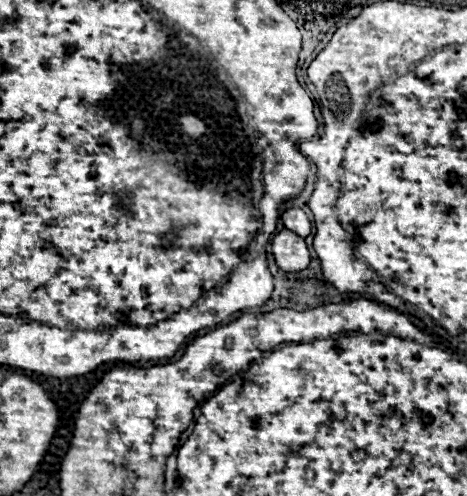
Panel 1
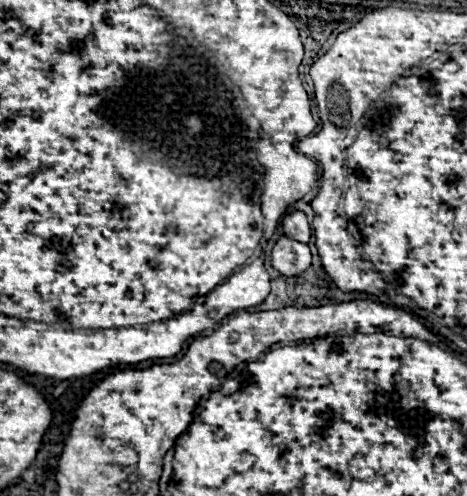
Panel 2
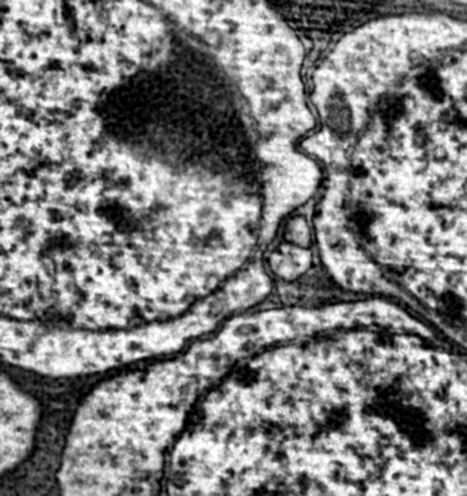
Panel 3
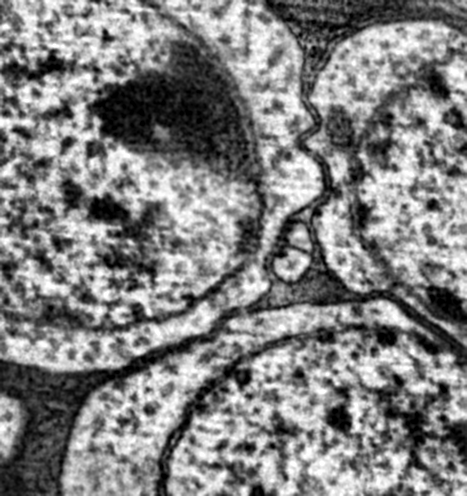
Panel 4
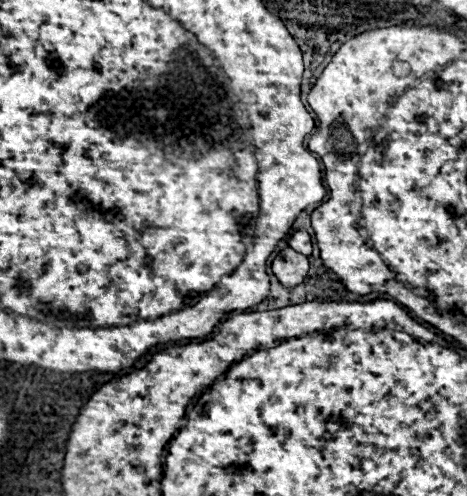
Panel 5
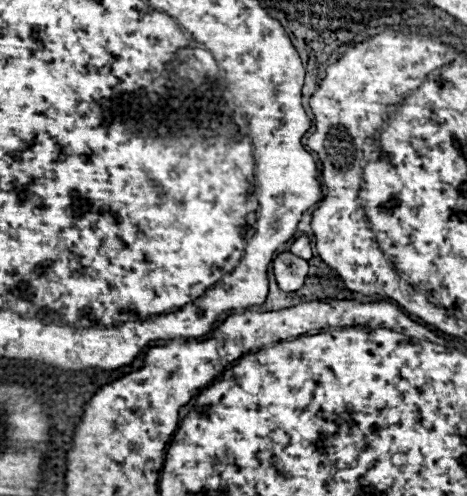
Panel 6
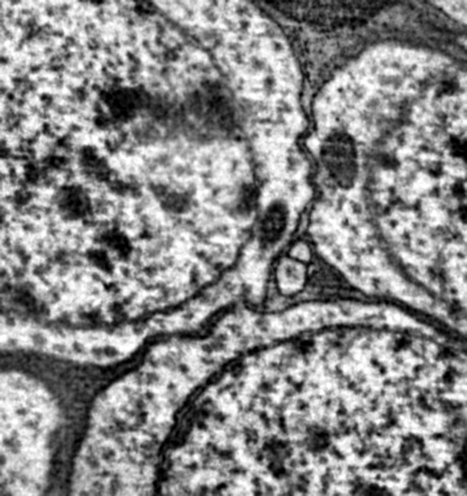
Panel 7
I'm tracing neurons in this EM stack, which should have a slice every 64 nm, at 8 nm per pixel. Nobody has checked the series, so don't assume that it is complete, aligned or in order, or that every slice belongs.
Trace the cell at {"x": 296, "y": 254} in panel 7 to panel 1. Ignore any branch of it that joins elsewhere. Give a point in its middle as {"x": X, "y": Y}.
{"x": 294, "y": 219}

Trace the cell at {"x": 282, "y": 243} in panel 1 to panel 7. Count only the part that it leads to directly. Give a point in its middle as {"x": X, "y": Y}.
{"x": 291, "y": 276}

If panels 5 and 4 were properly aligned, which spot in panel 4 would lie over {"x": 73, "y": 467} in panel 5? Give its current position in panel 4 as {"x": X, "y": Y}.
{"x": 73, "y": 467}

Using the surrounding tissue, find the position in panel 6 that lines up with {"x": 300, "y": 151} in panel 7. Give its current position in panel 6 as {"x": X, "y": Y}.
{"x": 300, "y": 151}

